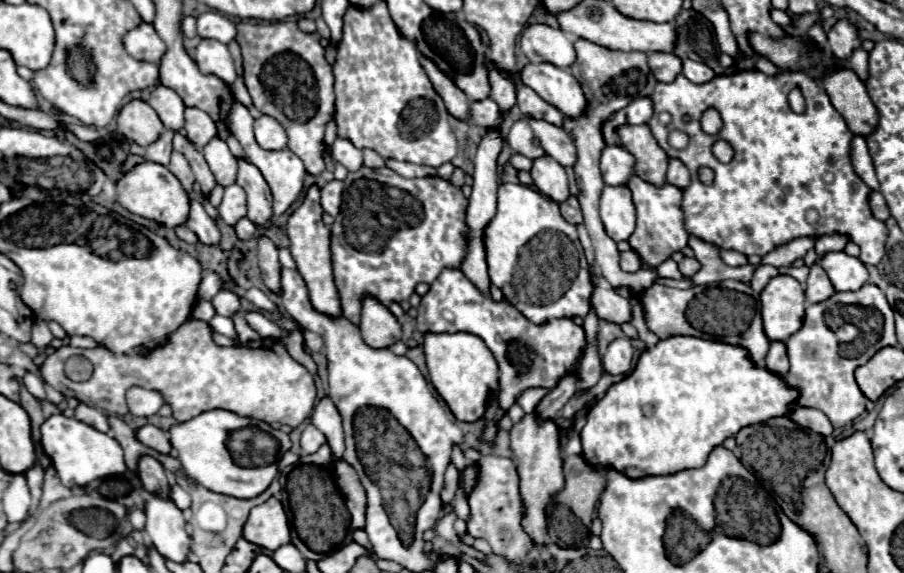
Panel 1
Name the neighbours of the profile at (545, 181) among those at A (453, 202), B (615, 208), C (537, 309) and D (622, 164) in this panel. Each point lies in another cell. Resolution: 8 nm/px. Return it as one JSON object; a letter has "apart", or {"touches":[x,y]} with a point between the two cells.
{"A":"apart","B":"apart","C":{"touches":[545,195]},"D":"apart"}

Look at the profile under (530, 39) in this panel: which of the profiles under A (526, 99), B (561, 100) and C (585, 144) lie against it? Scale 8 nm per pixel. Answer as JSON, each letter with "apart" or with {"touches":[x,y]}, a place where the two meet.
{"A":"apart","B":{"touches":[550,64]},"C":{"touches":[575,54]}}

